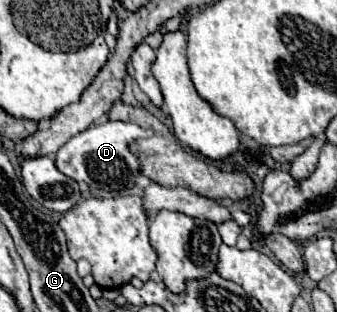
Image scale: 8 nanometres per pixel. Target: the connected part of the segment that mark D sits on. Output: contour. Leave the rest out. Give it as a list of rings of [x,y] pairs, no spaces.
[[[105,121],[101,125],[87,127],[85,131],[71,137],[57,151],[55,163],[63,175],[67,175],[75,181],[85,181],[91,189],[123,191],[123,189],[133,187],[137,175],[141,173],[139,159],[129,151],[129,143],[135,139],[141,139],[141,137],[149,137],[149,135],[151,135],[151,131],[145,131],[133,123]]]

